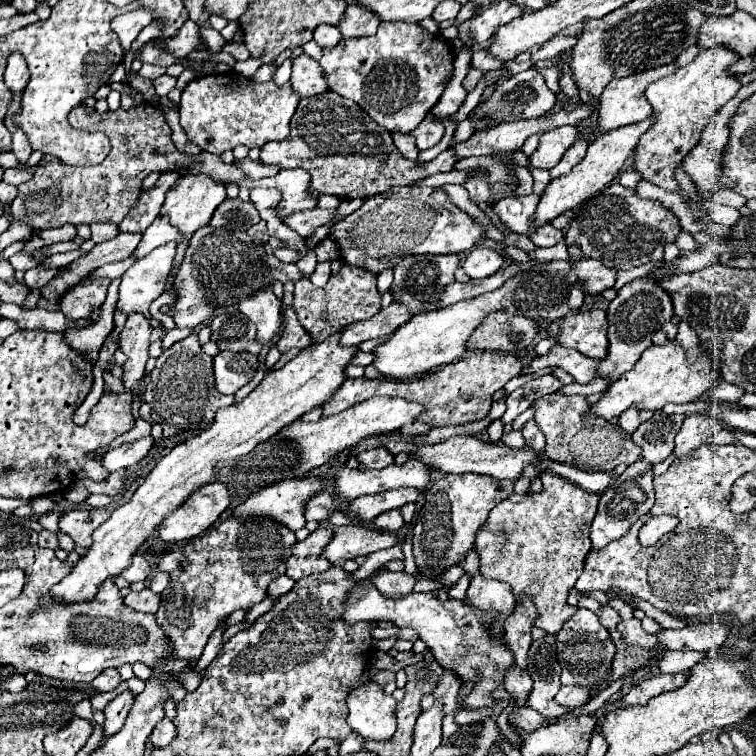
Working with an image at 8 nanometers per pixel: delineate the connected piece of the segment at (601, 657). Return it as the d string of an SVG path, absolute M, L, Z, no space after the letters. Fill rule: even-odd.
M579 608L567 622L563 622L557 634L557 662L561 666L561 682L595 682L603 680L611 672L615 656L615 644L607 628L599 622L597 614L587 608Z

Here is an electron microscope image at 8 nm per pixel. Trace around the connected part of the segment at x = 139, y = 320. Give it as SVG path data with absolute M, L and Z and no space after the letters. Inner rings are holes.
M133 312L127 316L125 328L119 336L119 348L129 356L123 370L125 388L131 390L143 376L145 364L149 360L149 338L151 338L151 324L141 312Z

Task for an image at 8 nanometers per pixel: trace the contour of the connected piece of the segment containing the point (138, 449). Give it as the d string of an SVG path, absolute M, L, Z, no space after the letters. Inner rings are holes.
M151 436L147 438L139 438L135 442L123 442L121 446L109 450L103 458L103 466L109 470L109 472L115 472L115 470L121 470L121 468L129 468L133 464L137 464L141 458L147 456L147 452L153 448L155 440Z

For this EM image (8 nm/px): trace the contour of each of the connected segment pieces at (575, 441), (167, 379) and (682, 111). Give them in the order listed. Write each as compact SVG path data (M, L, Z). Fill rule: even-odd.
M551 394L535 400L531 408L533 420L545 434L545 456L553 462L569 464L579 470L613 472L619 462L633 464L641 456L639 446L633 444L631 436L625 434L625 430L621 430L615 422L603 422L603 418L585 418L585 414L589 412L589 402L583 396Z
M197 334L173 344L159 358L151 372L149 388L143 394L151 406L153 422L163 426L163 436L171 438L183 432L203 432L213 422L219 408L235 402L235 396L221 396L213 382L213 358L201 350Z
M703 48L699 56L679 68L675 74L661 78L647 86L647 100L657 112L655 124L639 138L639 144L635 148L635 170L643 174L643 178L651 184L661 186L663 190L679 192L685 196L675 180L675 166L683 160L687 152L691 152L699 138L701 130L713 120L713 116L723 108L727 100L731 100L737 90L741 88L739 78L735 74L729 74L729 66L739 60L737 52L729 48Z

